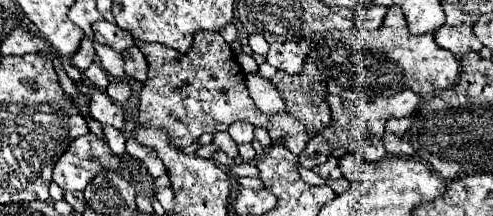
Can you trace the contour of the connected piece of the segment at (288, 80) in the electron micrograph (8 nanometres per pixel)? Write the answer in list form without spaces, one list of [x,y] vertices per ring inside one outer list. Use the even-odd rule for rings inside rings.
[[[311,58],[305,60],[303,64],[303,72],[291,76],[287,72],[277,72],[271,82],[277,86],[277,90],[281,92],[285,104],[287,104],[287,112],[291,116],[295,116],[305,128],[309,136],[315,136],[315,132],[321,132],[323,128],[327,128],[331,124],[331,110],[327,106],[327,84],[323,80],[323,76],[319,76],[319,68],[315,68],[315,64],[311,64]]]

